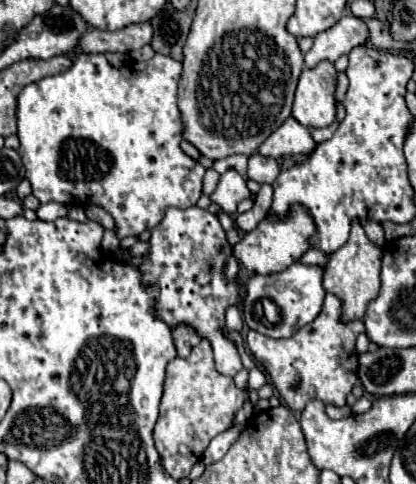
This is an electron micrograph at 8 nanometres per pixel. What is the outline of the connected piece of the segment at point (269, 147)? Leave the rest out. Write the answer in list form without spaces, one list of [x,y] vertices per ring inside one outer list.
[[[288,117],[282,127],[278,127],[262,145],[260,153],[264,157],[274,157],[280,159],[284,155],[298,155],[298,153],[310,153],[316,147],[312,141],[310,131],[300,125],[294,117]]]

